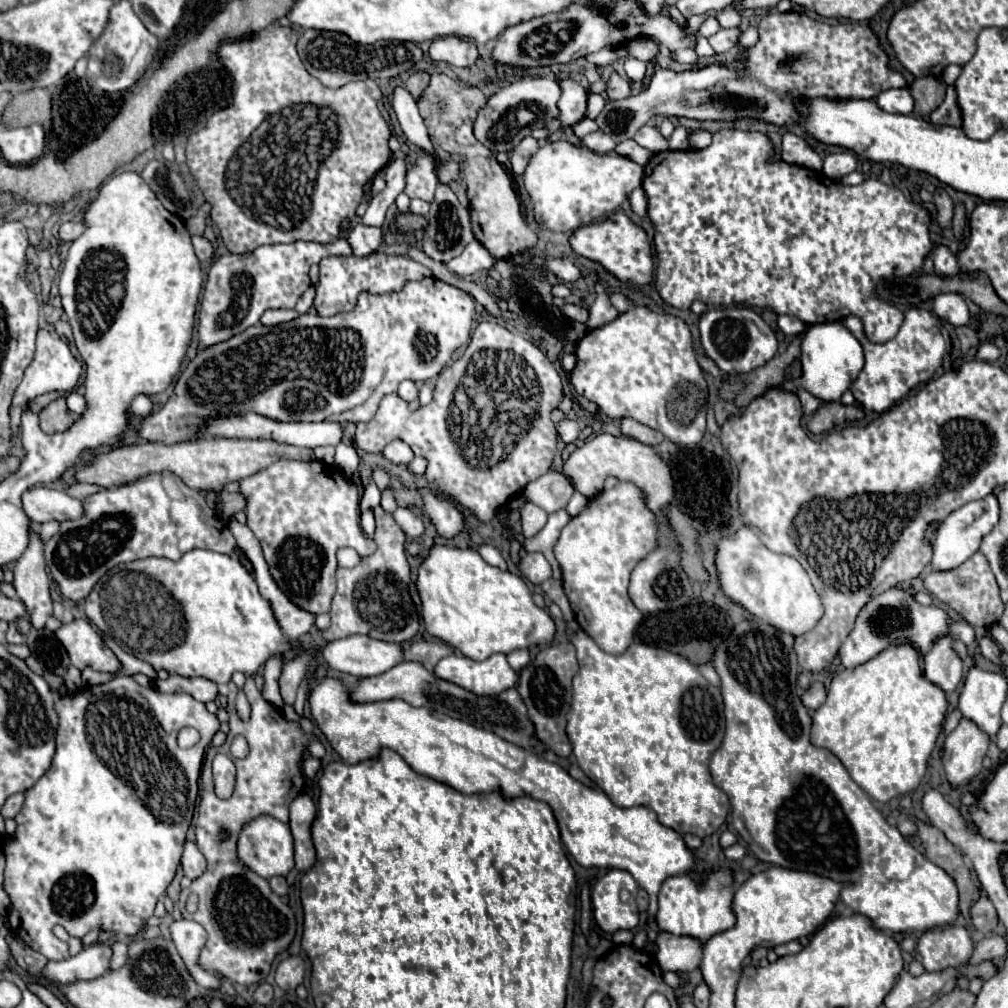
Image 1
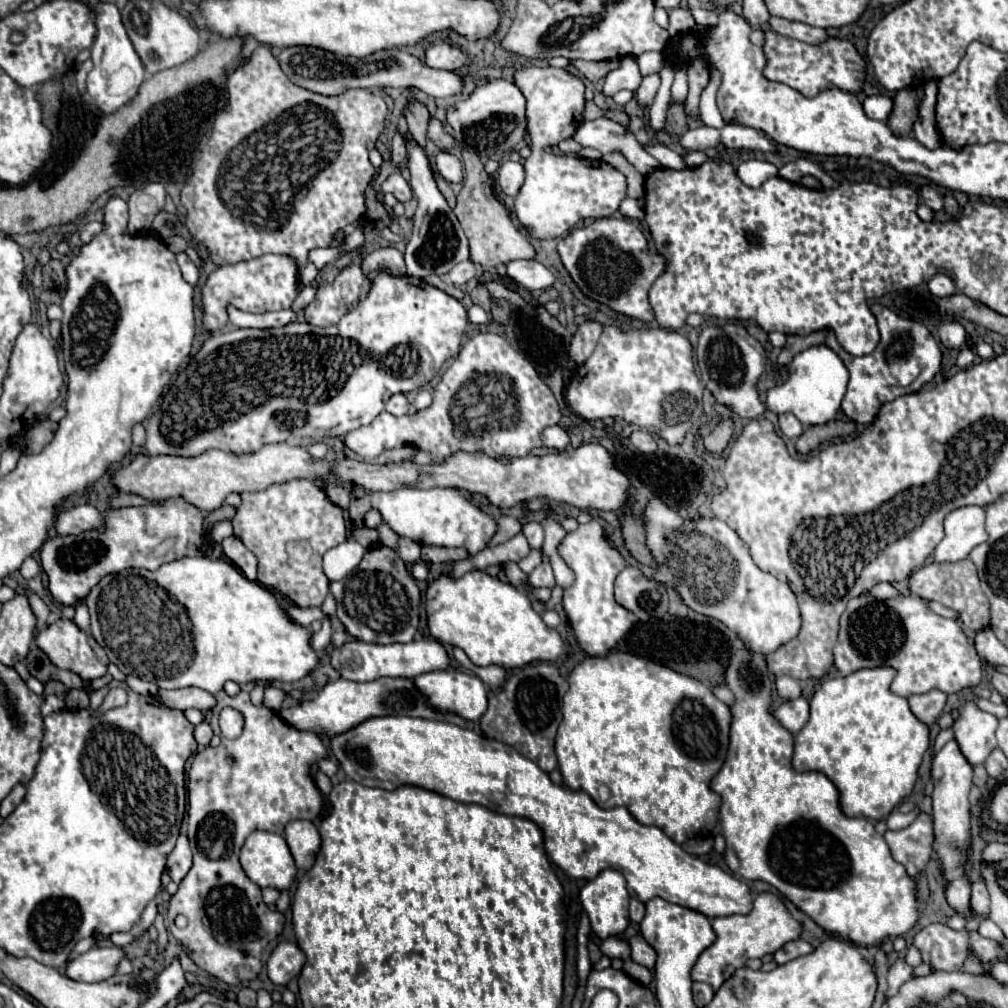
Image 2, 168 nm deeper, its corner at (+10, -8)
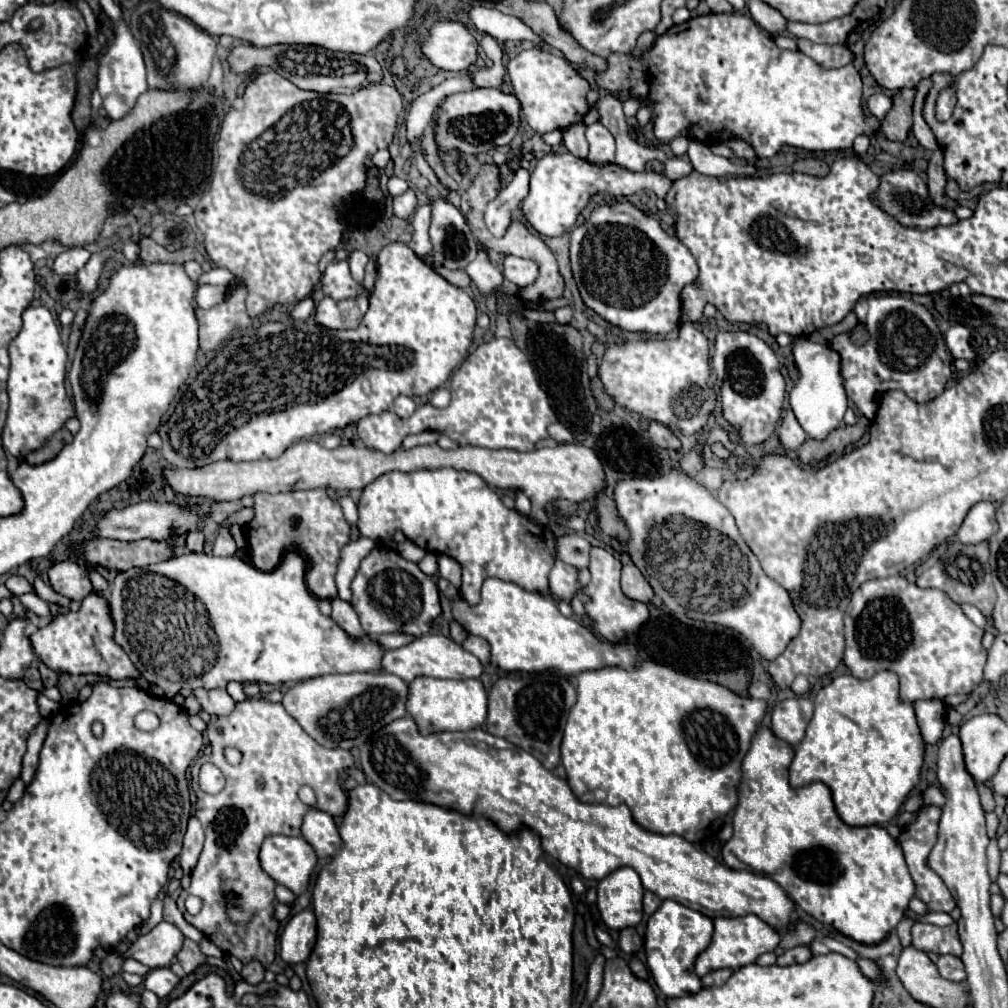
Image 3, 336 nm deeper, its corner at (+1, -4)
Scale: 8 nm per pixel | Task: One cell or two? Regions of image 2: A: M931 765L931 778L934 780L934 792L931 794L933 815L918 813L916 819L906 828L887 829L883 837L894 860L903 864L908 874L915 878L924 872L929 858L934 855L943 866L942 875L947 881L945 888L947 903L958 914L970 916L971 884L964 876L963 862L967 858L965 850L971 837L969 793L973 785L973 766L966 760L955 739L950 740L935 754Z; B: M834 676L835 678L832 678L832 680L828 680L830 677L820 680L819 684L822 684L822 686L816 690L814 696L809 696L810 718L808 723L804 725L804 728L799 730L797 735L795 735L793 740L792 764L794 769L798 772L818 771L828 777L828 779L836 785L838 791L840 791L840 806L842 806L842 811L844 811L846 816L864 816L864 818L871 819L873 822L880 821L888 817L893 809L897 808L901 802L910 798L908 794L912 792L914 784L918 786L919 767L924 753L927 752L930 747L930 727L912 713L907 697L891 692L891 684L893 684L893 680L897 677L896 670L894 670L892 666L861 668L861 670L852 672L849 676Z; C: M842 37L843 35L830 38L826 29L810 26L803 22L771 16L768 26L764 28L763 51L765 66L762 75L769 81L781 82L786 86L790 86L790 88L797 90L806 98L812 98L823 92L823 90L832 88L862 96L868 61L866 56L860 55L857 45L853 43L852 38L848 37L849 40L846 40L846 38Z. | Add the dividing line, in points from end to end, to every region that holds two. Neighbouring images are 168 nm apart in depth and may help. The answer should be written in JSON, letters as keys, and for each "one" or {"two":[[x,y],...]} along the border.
{"A":{"two":[[932,816],[933,835],[933,854]]},"B":"one","C":{"two":[[766,27],[808,43],[819,43],[829,37]]}}

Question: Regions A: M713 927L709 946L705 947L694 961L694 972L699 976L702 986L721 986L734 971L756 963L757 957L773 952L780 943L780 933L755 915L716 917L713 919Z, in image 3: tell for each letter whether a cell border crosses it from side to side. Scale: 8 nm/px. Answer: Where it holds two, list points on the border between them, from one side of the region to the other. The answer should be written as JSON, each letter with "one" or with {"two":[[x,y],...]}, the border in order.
{"A":{"two":[[734,970],[731,967],[713,969],[699,978]]}}

